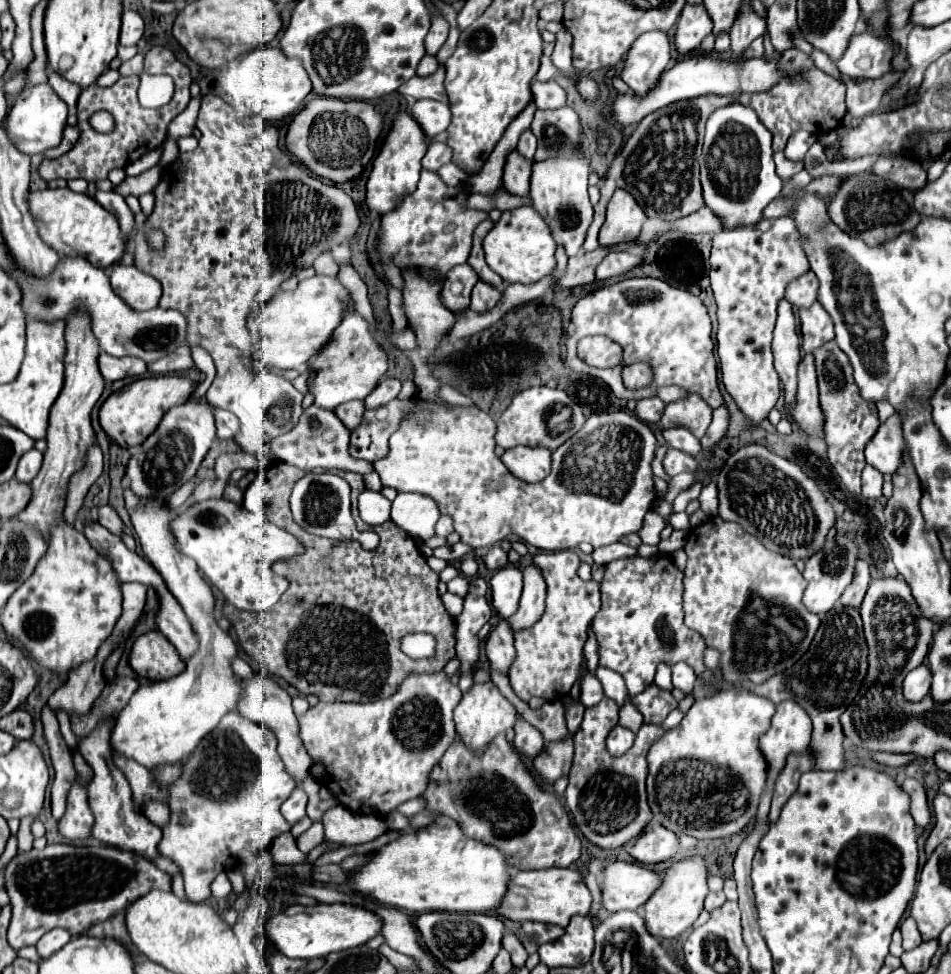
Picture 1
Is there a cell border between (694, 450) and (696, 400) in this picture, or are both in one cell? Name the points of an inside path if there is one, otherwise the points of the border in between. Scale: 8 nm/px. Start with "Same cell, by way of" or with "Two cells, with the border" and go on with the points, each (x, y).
Two cells, with the border (663, 430), (673, 428), (684, 428), (690, 430), (700, 440)

